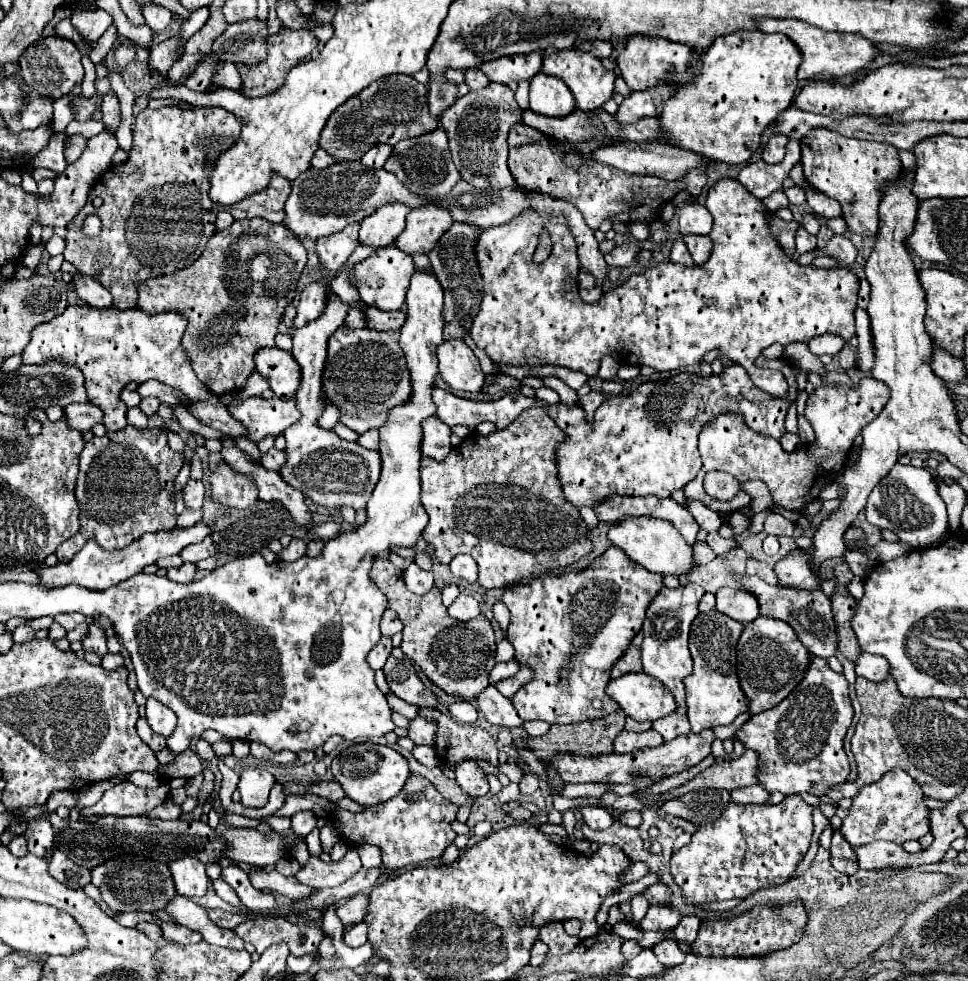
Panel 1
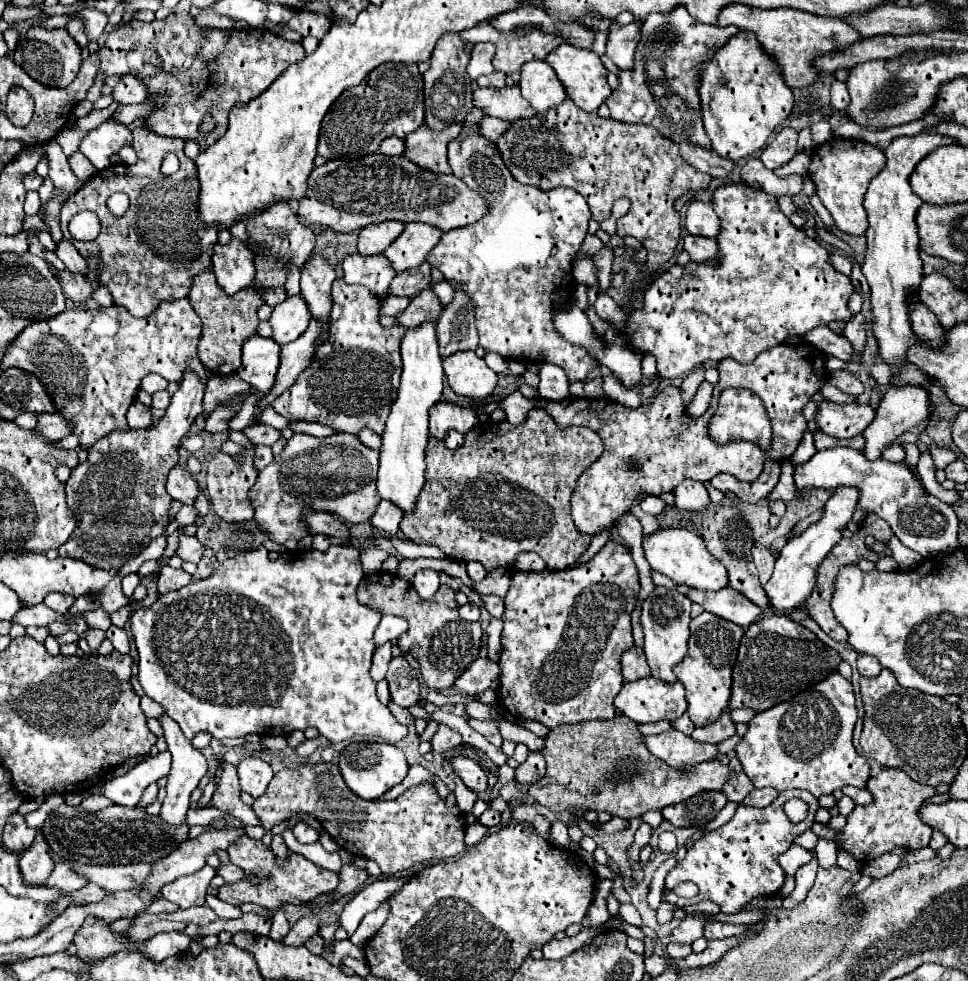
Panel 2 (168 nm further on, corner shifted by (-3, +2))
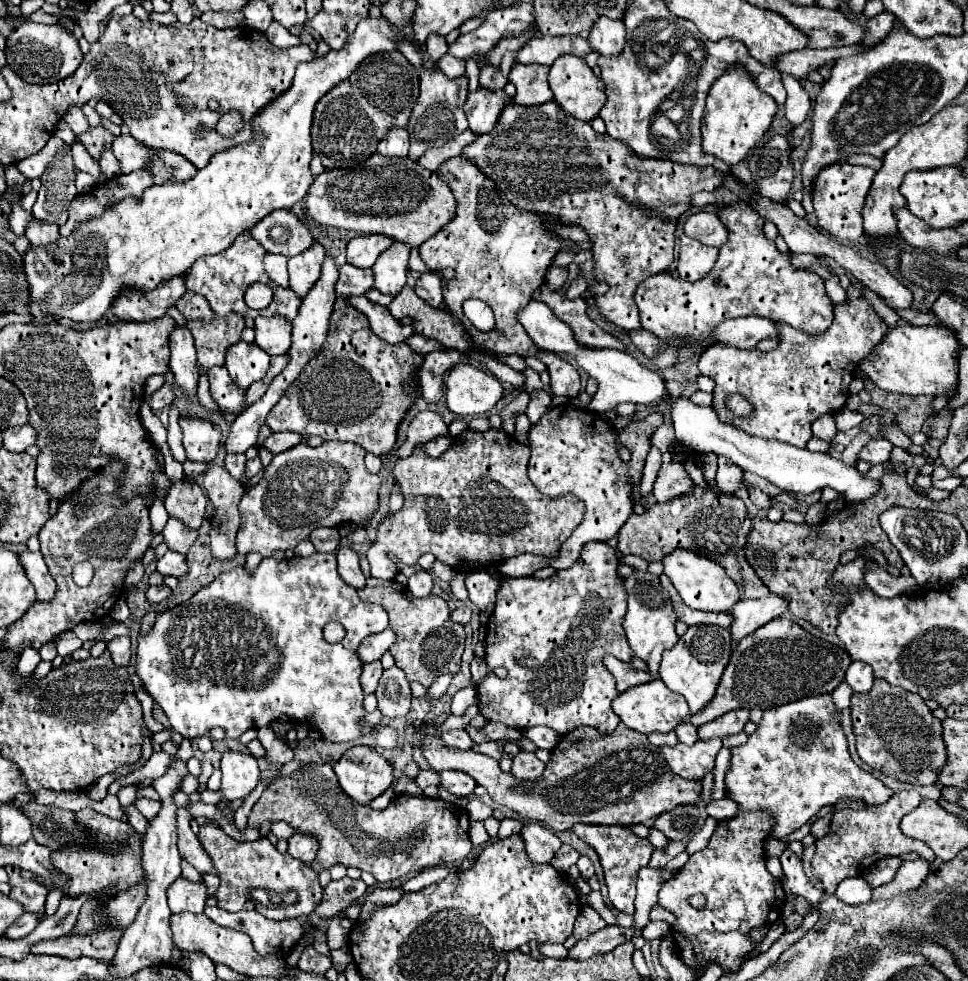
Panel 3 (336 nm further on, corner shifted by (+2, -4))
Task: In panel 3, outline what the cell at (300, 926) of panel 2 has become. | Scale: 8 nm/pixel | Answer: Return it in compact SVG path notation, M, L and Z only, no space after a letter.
M348 876L340 878L340 880L332 880L326 888L324 888L324 896L320 906L314 910L314 914L318 918L334 918L334 916L342 916L344 910L354 904L356 900L360 900L366 894L368 886L364 884L364 880L352 880Z

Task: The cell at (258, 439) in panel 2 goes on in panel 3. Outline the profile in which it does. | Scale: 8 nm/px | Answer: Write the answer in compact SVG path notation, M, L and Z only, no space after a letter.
M276 432L276 434L270 434L264 442L262 442L262 448L270 450L272 454L278 454L278 452L284 452L288 450L290 446L296 446L302 442L302 436L300 434L294 434L294 432Z

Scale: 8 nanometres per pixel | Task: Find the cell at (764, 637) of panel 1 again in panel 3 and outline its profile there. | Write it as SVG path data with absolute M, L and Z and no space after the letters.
M784 618L772 620L734 646L714 700L700 714L692 714L688 722L702 726L732 710L752 710L754 706L768 710L806 696L832 692L844 680L850 662L846 650L808 634L796 622Z

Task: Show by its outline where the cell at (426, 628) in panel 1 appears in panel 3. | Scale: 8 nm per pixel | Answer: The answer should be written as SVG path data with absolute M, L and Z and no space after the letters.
M368 578L366 586L358 590L358 596L364 602L380 604L390 618L390 628L396 632L396 642L390 646L390 652L396 660L396 666L406 672L408 680L420 682L424 688L440 674L456 674L460 670L460 658L464 654L466 632L462 624L452 622L450 608L444 598L428 596L414 598L406 586L400 586L396 580L378 580Z

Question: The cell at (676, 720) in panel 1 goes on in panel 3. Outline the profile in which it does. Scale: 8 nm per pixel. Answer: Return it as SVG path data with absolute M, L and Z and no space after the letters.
M690 722L678 724L674 732L676 732L676 736L678 736L678 740L680 740L682 744L694 744L694 742L698 740L698 736L696 736L696 726L690 724Z

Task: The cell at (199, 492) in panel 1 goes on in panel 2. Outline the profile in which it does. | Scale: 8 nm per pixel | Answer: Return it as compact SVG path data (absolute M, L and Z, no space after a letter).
M173 466L167 476L167 494L173 500L179 500L181 504L195 504L199 486L193 480L193 476L183 466Z

